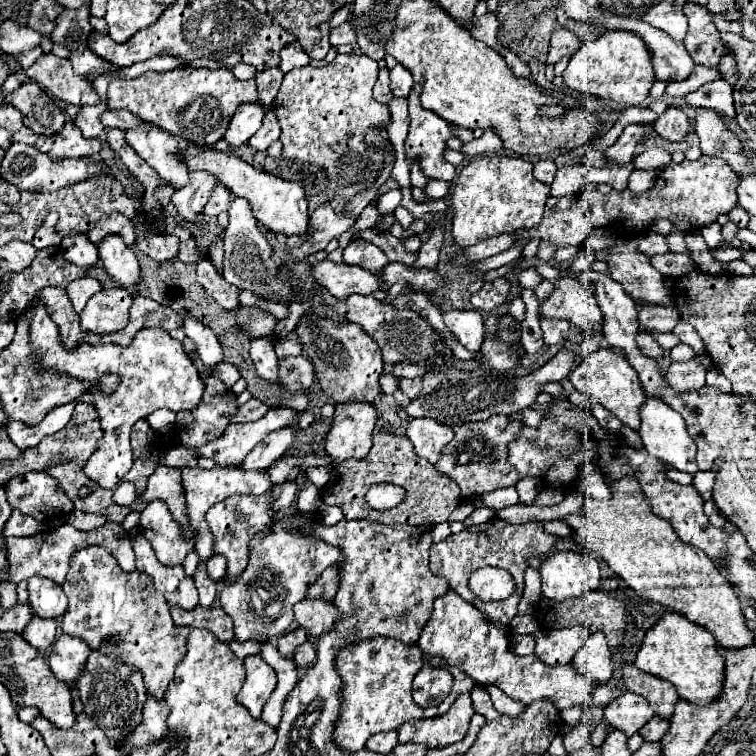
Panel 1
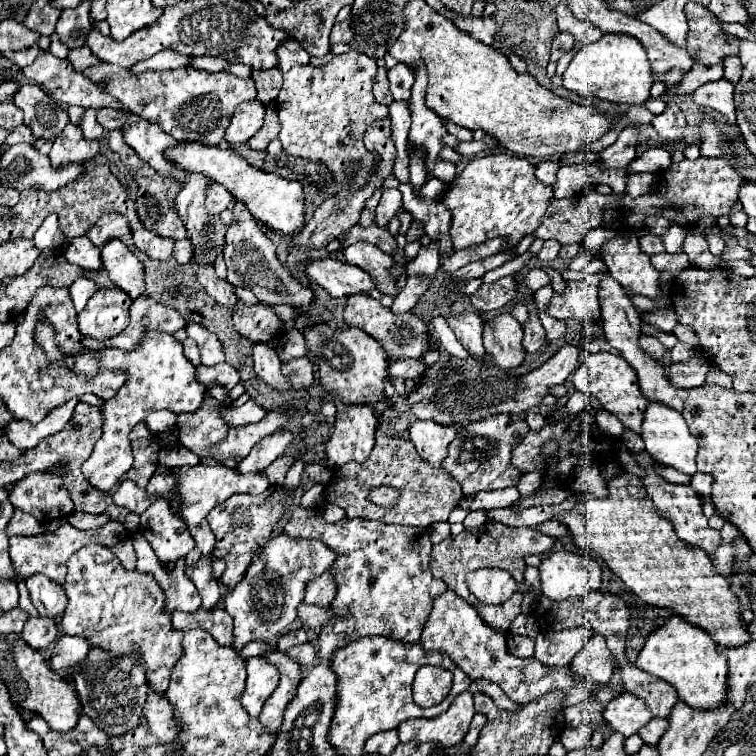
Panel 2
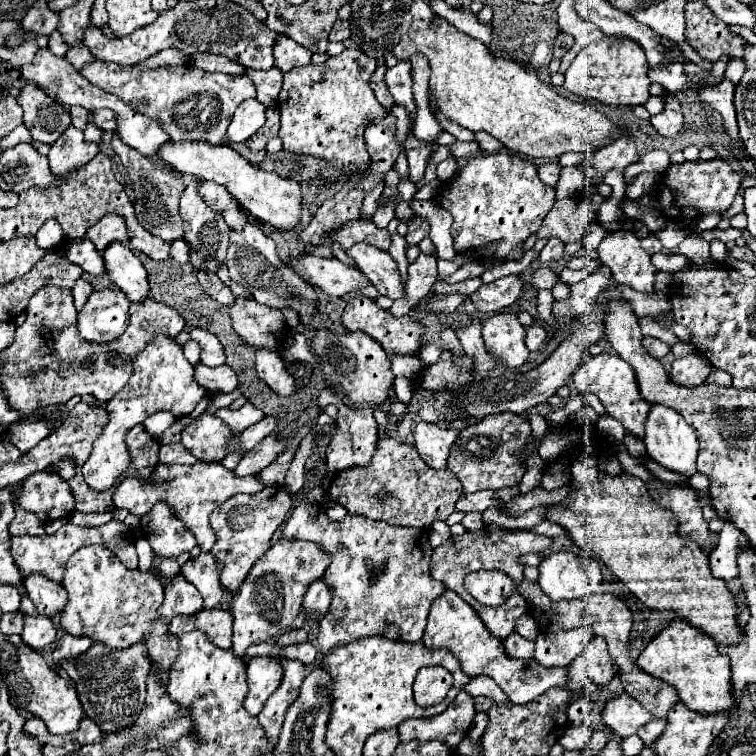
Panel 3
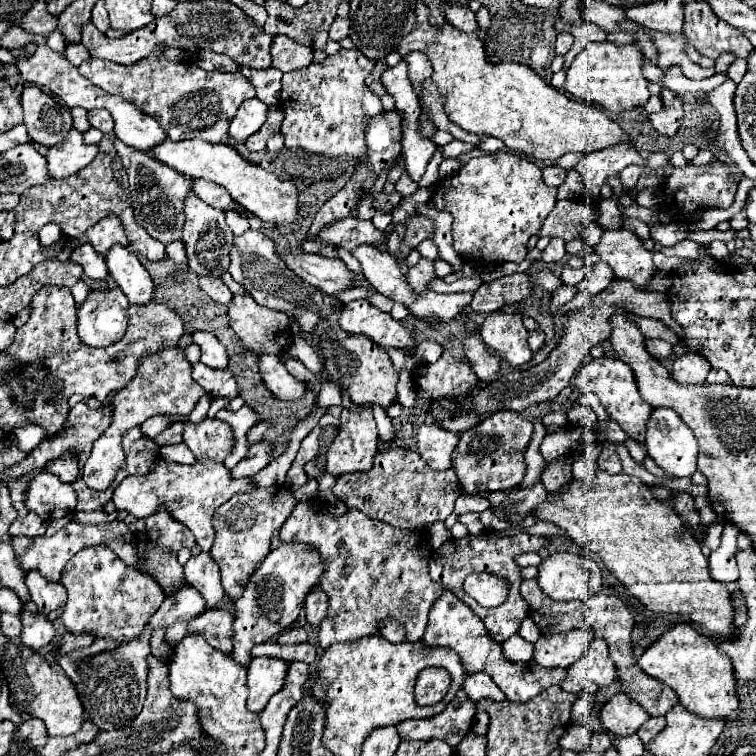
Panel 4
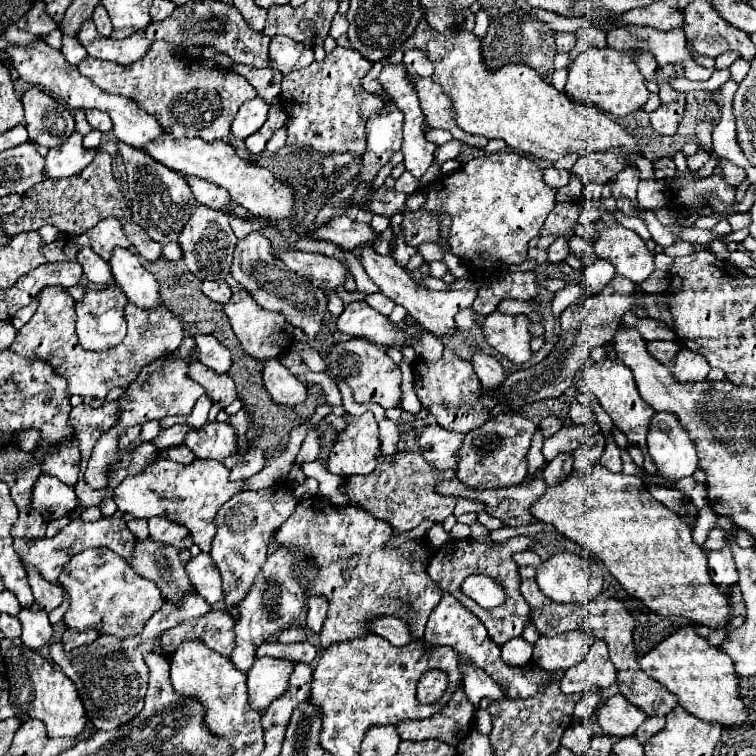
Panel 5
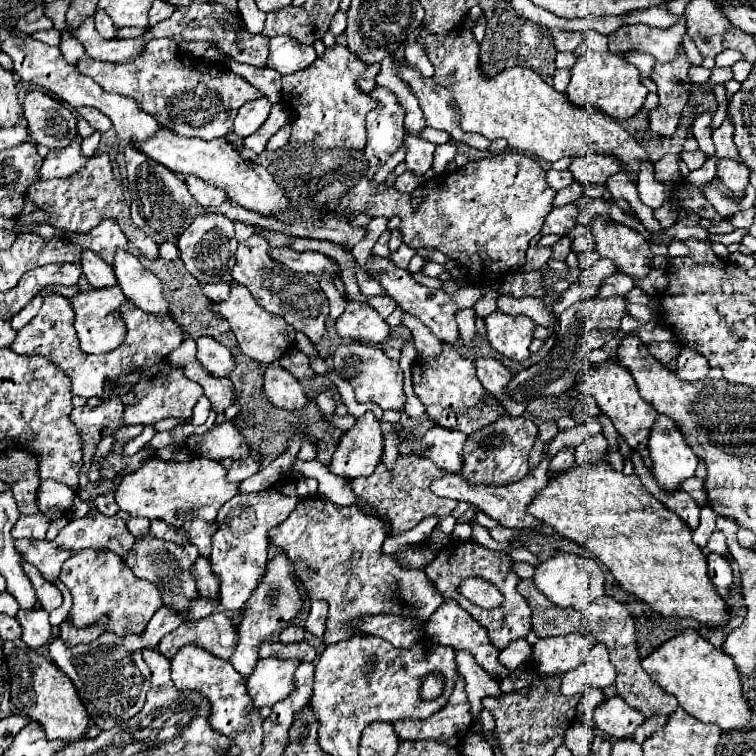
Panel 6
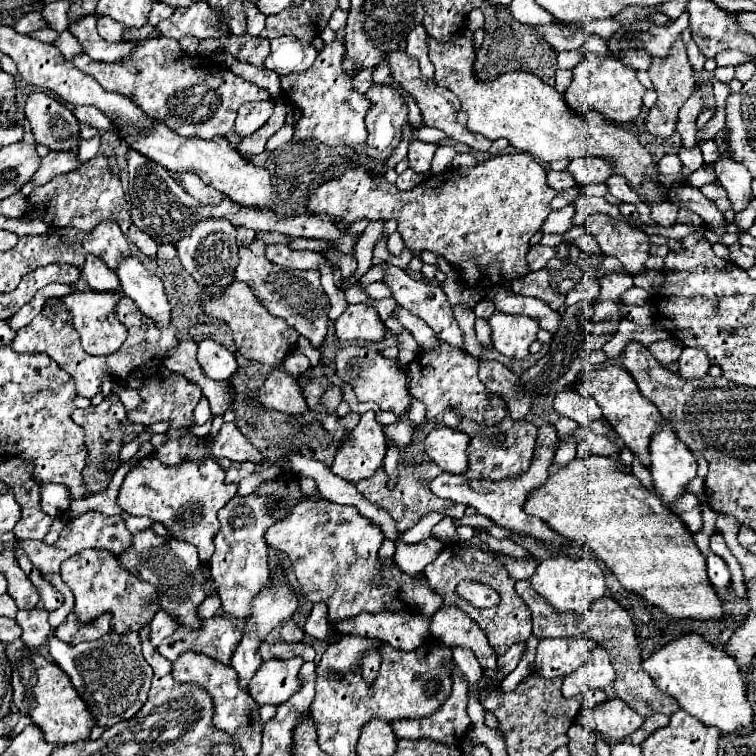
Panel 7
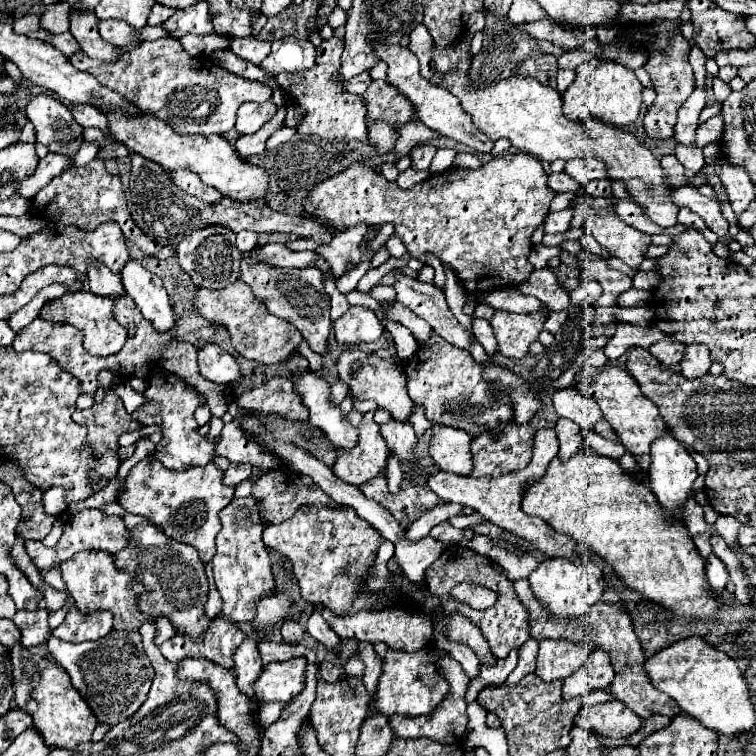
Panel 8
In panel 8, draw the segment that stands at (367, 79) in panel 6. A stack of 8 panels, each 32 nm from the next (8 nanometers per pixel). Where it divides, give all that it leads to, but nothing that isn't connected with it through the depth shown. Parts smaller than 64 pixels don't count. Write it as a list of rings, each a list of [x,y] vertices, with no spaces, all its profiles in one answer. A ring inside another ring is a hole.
[[[362,72],[362,74],[358,74],[358,76],[354,76],[346,86],[344,86],[344,92],[352,92],[352,94],[364,94],[366,92],[366,88],[368,88],[368,84],[372,82],[372,78],[370,78],[370,74],[368,72]]]

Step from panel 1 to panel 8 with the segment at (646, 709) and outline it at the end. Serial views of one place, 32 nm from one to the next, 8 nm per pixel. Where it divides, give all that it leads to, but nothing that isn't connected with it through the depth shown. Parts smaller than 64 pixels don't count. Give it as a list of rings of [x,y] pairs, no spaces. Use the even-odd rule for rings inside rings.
[[[610,700],[606,704],[584,706],[576,720],[576,726],[606,738],[626,738],[640,728],[642,718],[636,716],[628,706],[620,704],[620,700]]]

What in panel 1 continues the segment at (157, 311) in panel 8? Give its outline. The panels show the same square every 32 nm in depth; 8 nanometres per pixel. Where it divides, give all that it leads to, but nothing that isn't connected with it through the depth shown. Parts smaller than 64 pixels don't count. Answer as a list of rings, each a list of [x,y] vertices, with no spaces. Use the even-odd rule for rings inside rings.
[[[108,236],[108,240],[102,240],[98,244],[98,252],[112,280],[136,296],[140,284],[140,264],[134,252],[120,240],[120,236]]]

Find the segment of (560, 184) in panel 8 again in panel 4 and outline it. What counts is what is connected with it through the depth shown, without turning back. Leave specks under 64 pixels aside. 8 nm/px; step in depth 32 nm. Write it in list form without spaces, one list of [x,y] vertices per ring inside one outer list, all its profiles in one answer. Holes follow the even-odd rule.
[[[548,166],[548,168],[542,170],[542,176],[544,176],[544,182],[548,186],[558,188],[564,182],[564,178],[566,178],[566,170],[564,168],[558,168],[558,166]]]

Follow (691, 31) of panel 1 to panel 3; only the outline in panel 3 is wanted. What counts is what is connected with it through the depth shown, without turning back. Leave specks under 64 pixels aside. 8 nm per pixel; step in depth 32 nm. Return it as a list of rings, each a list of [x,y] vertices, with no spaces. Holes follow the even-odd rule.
[[[686,2],[686,42],[706,60],[716,62],[720,56],[744,56],[748,42],[730,32],[728,24],[718,20],[702,2]]]

